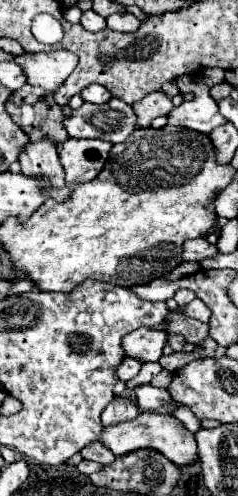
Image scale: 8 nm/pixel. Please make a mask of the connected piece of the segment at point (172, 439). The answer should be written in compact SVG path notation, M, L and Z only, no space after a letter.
M141 412L135 420L129 420L129 422L121 422L117 426L111 426L111 428L105 428L101 432L101 438L99 438L113 454L123 454L123 452L133 452L133 450L139 450L139 448L153 448L153 450L159 450L163 452L165 458L173 460L177 466L183 466L183 464L191 464L197 460L197 442L193 438L193 434L173 416L169 414L153 414L153 412Z

